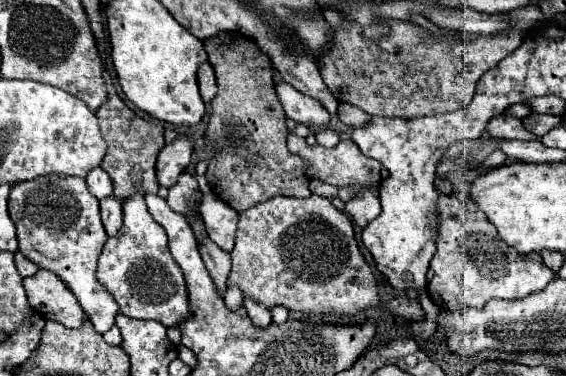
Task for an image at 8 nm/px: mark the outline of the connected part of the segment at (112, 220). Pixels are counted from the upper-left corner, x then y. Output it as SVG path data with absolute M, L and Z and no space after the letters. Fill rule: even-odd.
M115 196L101 200L101 218L103 218L103 226L105 226L107 234L109 236L117 234L117 230L121 228L121 222L123 222L123 206Z

